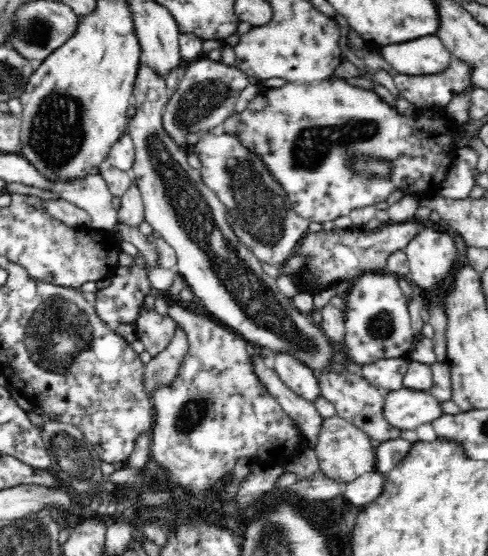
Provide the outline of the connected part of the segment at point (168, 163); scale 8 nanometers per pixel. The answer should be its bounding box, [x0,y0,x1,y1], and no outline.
[127,62,340,373]

